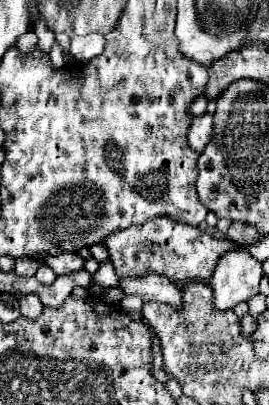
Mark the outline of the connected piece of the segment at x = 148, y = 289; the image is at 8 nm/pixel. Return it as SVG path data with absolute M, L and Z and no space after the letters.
M149 273L149 277L145 277L145 281L121 279L121 289L125 295L139 295L143 301L167 303L173 309L183 307L181 287L173 285L167 277L157 277L155 273Z

